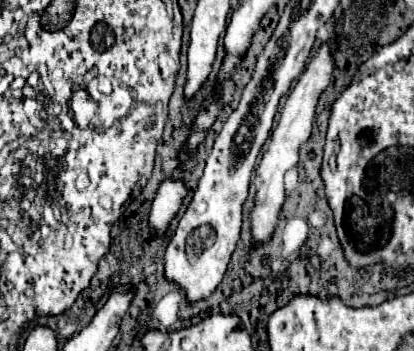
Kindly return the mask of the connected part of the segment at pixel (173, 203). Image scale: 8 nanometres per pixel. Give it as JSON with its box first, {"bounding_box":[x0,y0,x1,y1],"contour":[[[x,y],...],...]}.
{"bounding_box":[149,180,187,234],"contour":[[[165,180],[159,186],[151,206],[151,216],[149,216],[149,224],[155,234],[161,234],[167,230],[171,218],[181,208],[181,200],[185,198],[185,194],[187,194],[187,188],[183,180]]]}

